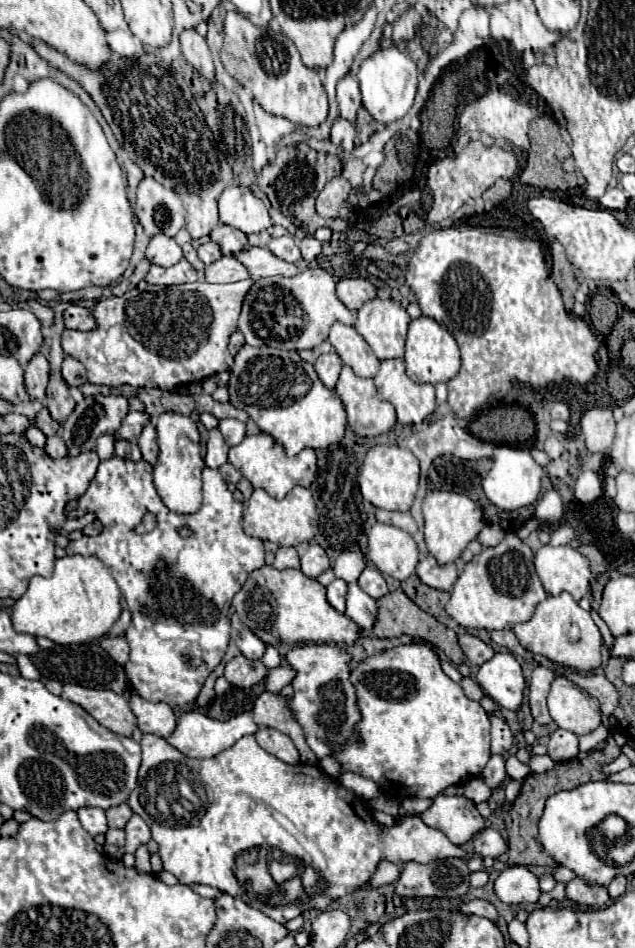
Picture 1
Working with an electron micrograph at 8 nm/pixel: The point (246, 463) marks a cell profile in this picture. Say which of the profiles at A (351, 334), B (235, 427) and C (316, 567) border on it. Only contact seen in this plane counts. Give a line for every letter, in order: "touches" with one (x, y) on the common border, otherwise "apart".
A: apart
B: touches (239, 442)
C: apart

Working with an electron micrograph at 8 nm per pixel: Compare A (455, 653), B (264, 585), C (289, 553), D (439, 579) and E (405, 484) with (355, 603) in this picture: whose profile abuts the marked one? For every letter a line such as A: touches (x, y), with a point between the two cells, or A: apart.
A: touches (375, 614)
B: touches (352, 620)
C: apart
D: apart
E: apart

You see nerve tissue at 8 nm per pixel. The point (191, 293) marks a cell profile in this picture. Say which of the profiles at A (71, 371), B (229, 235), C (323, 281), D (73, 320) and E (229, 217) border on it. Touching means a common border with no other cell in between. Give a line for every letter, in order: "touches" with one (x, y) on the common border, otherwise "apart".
A: touches (80, 362)
B: apart
C: touches (242, 303)
D: touches (85, 330)
E: apart

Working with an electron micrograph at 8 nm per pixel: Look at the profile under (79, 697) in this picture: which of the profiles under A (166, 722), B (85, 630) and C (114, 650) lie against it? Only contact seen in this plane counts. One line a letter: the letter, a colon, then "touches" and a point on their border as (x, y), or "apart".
A: touches (131, 710)
B: apart
C: apart

